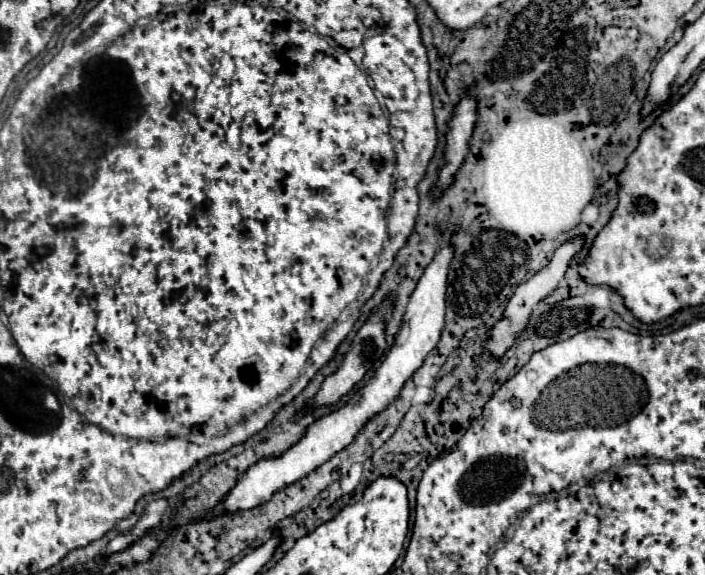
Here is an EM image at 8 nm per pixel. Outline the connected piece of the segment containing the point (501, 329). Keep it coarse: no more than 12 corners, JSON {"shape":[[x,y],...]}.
{"shape":[[584,237],[566,241],[540,273],[516,287],[486,347],[502,357],[532,307],[560,285]]}

